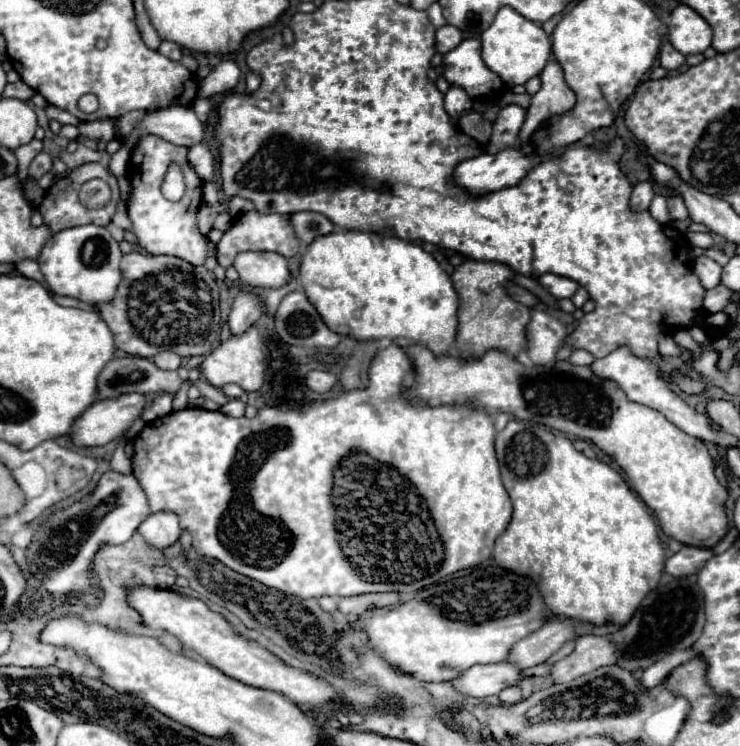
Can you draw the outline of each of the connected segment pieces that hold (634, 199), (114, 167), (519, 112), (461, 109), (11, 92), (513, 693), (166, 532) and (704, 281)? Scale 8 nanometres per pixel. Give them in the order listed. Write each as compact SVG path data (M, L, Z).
M643 182L643 184L637 184L633 188L633 194L631 194L631 208L635 212L643 212L643 210L649 210L649 204L653 200L653 188L651 188L651 182Z
M121 146L121 150L113 154L111 164L109 164L109 170L111 170L115 176L123 176L123 174L127 172L127 162L129 162L129 156L131 156L131 152L129 152L125 146Z
M511 104L501 108L497 120L493 122L493 136L487 154L499 154L507 148L513 148L517 144L523 122L525 122L525 110L521 106Z
M449 88L445 94L445 110L453 120L459 120L465 112L473 110L473 100L467 96L463 88Z
M15 82L15 84L7 84L5 86L5 92L3 92L3 98L17 98L17 100L29 100L31 96L35 94L35 90L31 90L25 82Z
M509 686L509 688L501 690L497 698L499 698L499 702L503 702L503 704L515 704L515 702L521 700L521 688L519 688L519 686Z
M157 512L151 514L139 528L137 532L143 536L143 540L155 548L155 550L165 550L171 544L175 544L181 536L179 520L173 512Z
M703 256L703 258L695 260L695 274L699 276L699 282L705 290L711 290L721 282L721 270L723 268L711 258Z

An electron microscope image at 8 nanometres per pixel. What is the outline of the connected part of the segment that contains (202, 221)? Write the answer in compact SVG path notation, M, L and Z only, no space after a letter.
M215 204L215 206L203 206L197 214L197 226L199 226L199 232L201 234L209 234L209 230L213 228L213 220L215 220L215 214L225 210L221 204Z

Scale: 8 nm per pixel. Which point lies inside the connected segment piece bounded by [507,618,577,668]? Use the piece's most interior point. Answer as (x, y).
(537, 647)

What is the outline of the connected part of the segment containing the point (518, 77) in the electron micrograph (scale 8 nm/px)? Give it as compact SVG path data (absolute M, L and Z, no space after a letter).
M501 8L493 24L481 34L483 62L491 66L507 84L525 84L529 78L539 76L545 64L551 60L551 40L545 30L527 18L523 18L513 8Z

